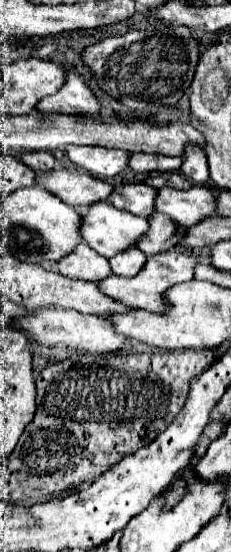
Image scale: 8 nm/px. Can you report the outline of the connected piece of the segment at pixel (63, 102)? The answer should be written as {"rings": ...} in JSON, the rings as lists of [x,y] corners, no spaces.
{"rings":[[[70,72],[66,76],[64,86],[54,94],[46,96],[36,106],[40,112],[62,112],[62,114],[76,114],[76,112],[98,112],[100,102],[90,92],[90,88],[84,84],[84,80]]]}

